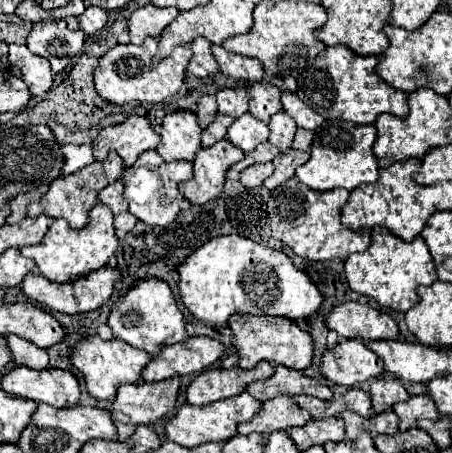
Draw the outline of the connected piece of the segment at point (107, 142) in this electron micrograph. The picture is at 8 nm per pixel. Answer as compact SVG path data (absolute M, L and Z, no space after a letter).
M129 116L125 122L103 128L93 140L93 158L105 160L111 150L115 150L125 168L133 166L141 152L155 150L159 144L159 134L151 128L147 118Z

